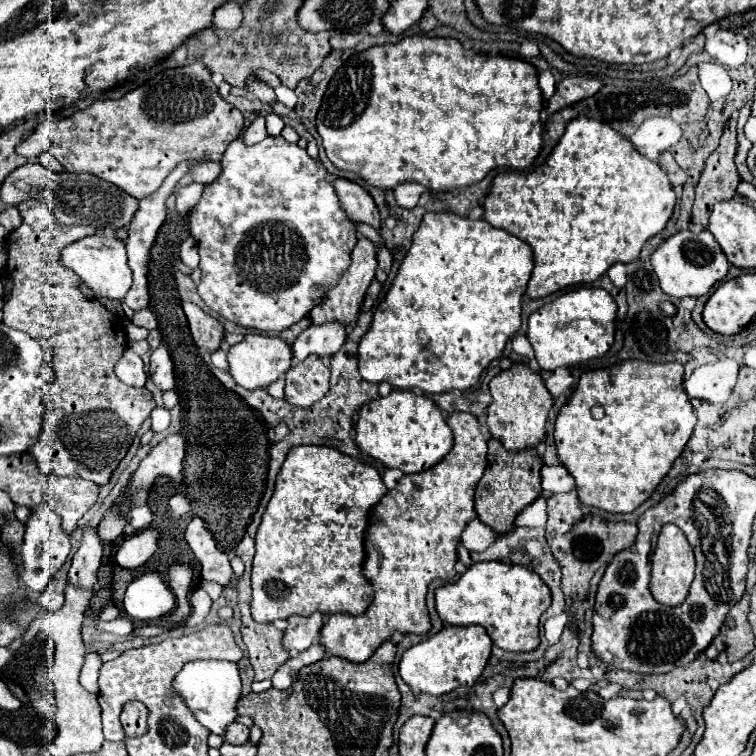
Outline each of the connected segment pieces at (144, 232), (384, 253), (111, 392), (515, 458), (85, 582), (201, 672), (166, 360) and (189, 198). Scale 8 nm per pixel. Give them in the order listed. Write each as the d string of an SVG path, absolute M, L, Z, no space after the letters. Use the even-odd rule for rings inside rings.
M182 162L178 164L164 180L164 184L152 194L152 196L146 196L140 200L138 204L138 210L136 210L136 216L132 218L132 224L130 224L130 234L128 234L128 240L126 240L126 248L128 248L128 264L132 268L132 276L134 276L134 282L132 282L132 288L128 290L124 302L132 308L132 310L142 310L148 306L148 270L150 270L150 248L154 246L154 240L156 240L156 234L158 234L158 228L162 226L164 218L166 218L166 198L174 192L176 188L176 182L188 174L188 164Z
M380 246L380 250L378 250L376 258L378 258L378 268L376 268L376 280L378 280L380 284L382 284L382 282L386 282L388 274L390 274L390 268L392 268L392 254L390 254L390 250L388 250L388 248Z
M24 200L18 204L22 224L8 234L6 250L8 250L8 262L6 270L14 282L14 288L10 292L10 298L6 300L2 312L2 322L6 326L12 326L16 330L22 330L30 334L32 338L44 338L50 340L50 346L54 348L54 368L56 368L56 380L44 400L46 412L42 420L42 432L38 442L28 450L30 456L38 462L38 468L44 474L54 476L78 476L84 480L92 480L98 486L106 484L116 470L118 462L126 456L140 424L150 416L154 410L154 398L146 388L134 388L122 384L116 374L114 366L120 360L120 356L126 350L126 334L122 330L122 322L96 300L88 300L80 292L80 280L74 272L60 268L60 250L84 236L94 234L94 228L88 226L59 227L54 216L46 204L40 200ZM96 410L110 410L114 414L84 414L84 412L96 412Z
M492 438L488 442L488 468L480 478L474 494L474 508L476 508L478 520L490 526L496 534L510 532L514 528L516 516L526 506L530 506L542 492L540 468L542 468L542 460L536 454L536 448L510 452L500 444L500 440Z
M96 528L84 530L82 546L74 554L72 566L68 570L68 584L74 584L86 592L92 592L96 584L100 556L102 556L102 544L96 538Z
M196 660L184 664L184 668L174 676L172 680L174 690L182 696L184 704L192 710L196 720L206 726L212 734L222 736L226 726L234 722L236 714L236 702L240 698L240 670L236 662L226 660Z
M160 344L152 352L148 374L150 374L150 380L156 384L158 390L166 392L166 390L174 388L174 366L172 366L172 358L170 358L166 344Z
M188 184L184 188L180 188L176 193L176 210L180 214L188 214L190 208L200 200L202 196L202 190L204 190L204 184Z

